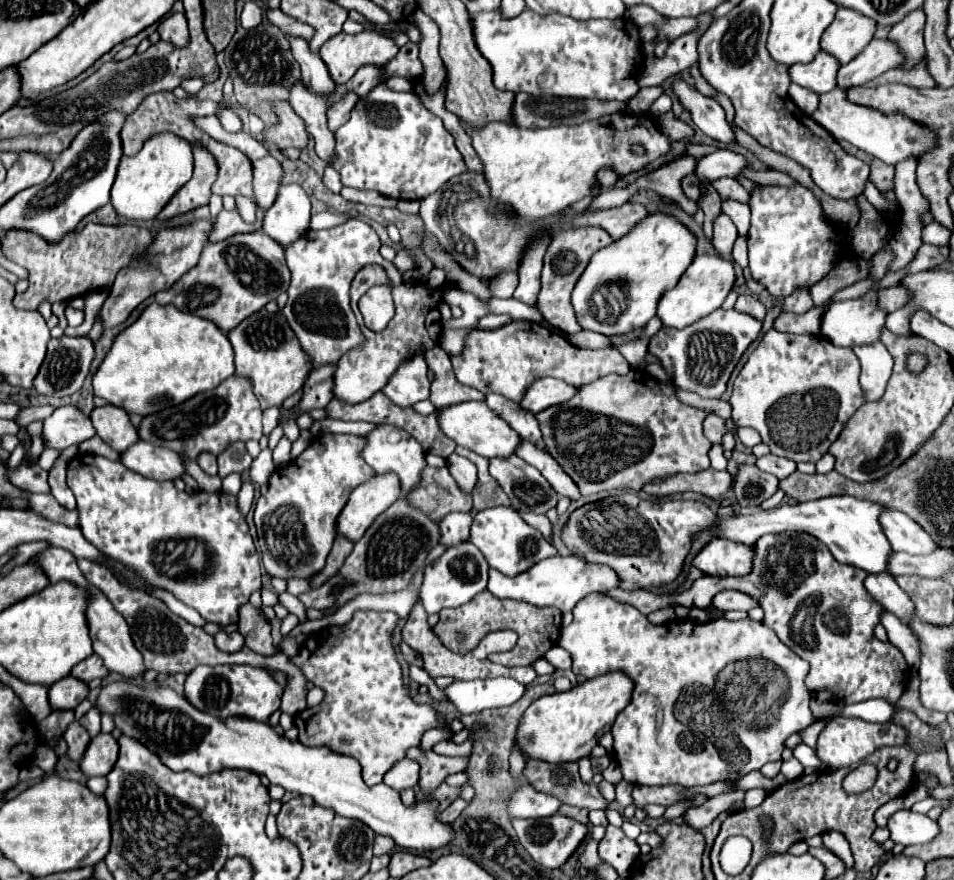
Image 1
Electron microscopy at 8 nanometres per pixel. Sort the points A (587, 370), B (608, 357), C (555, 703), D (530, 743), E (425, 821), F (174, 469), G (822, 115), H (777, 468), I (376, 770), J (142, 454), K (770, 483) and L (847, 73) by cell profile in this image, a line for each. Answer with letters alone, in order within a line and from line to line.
A B
C D
E
F J
G
H
I
K
L

